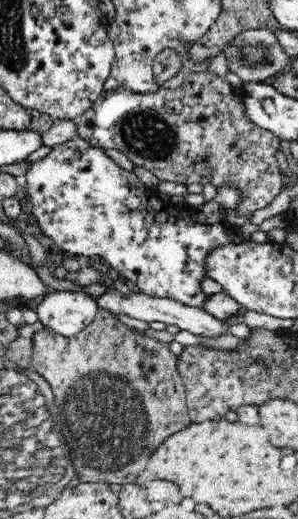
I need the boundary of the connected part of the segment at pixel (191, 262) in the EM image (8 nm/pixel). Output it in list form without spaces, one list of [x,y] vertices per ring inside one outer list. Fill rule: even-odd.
[[[75,136],[73,139],[51,147],[51,152],[49,152],[43,160],[29,164],[26,170],[26,178],[27,186],[25,186],[21,192],[25,208],[32,213],[34,221],[37,222],[41,231],[45,233],[45,236],[47,235],[58,248],[75,257],[88,257],[93,256],[93,254],[99,254],[103,260],[107,260],[107,262],[119,272],[121,278],[143,294],[159,298],[171,298],[187,306],[203,306],[206,295],[199,287],[199,280],[205,278],[205,265],[203,265],[203,260],[205,260],[205,256],[207,256],[207,252],[209,252],[211,248],[217,248],[217,246],[221,246],[221,244],[229,244],[229,242],[231,242],[231,232],[238,227],[237,225],[232,225],[225,221],[225,218],[221,218],[221,214],[219,214],[219,208],[221,208],[221,206],[235,210],[235,206],[237,206],[237,202],[239,202],[239,193],[237,193],[233,187],[221,187],[217,190],[217,196],[212,201],[202,203],[196,207],[190,207],[186,204],[180,206],[173,205],[170,200],[161,201],[158,196],[158,189],[144,185],[133,171],[130,172],[123,169],[115,160],[111,159],[111,157],[105,153],[104,148],[92,145],[79,136]]]

